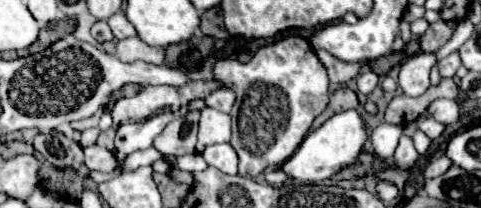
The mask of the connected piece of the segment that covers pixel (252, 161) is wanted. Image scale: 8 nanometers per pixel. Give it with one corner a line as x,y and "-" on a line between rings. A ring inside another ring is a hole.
302,37
260,47
248,63
219,59
213,73
218,81
236,89
230,145
238,153
238,173
244,177
256,177
266,167
280,167
302,143
314,117
324,111
330,97
326,69

